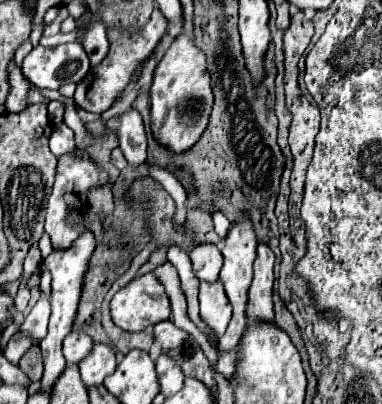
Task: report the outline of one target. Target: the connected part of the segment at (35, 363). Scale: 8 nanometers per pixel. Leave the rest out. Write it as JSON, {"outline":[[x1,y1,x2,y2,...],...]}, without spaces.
{"outline":[[32,345,28,353,20,359,20,369,30,377,30,381,40,381,42,377,42,353,38,345]]}

